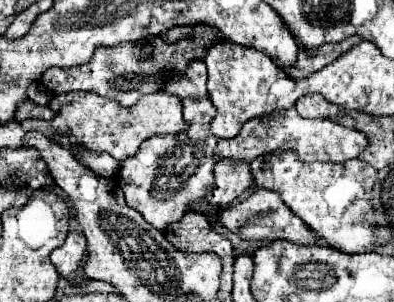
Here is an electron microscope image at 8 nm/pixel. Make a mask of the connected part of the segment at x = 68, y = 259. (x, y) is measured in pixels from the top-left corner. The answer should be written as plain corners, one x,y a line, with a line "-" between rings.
71,231
69,237
65,239
63,247
55,249
49,259
53,263
53,267
57,267
57,273
61,277
65,277
71,283
77,283
77,267
85,255
87,243
85,243
85,235
79,231

